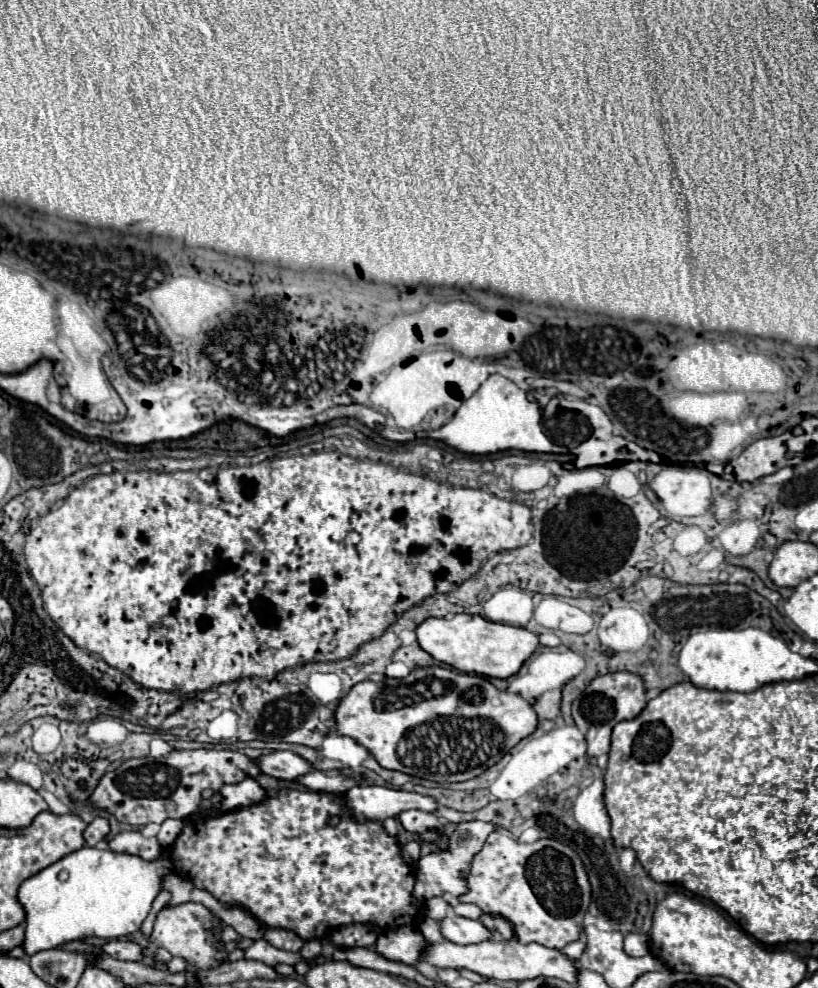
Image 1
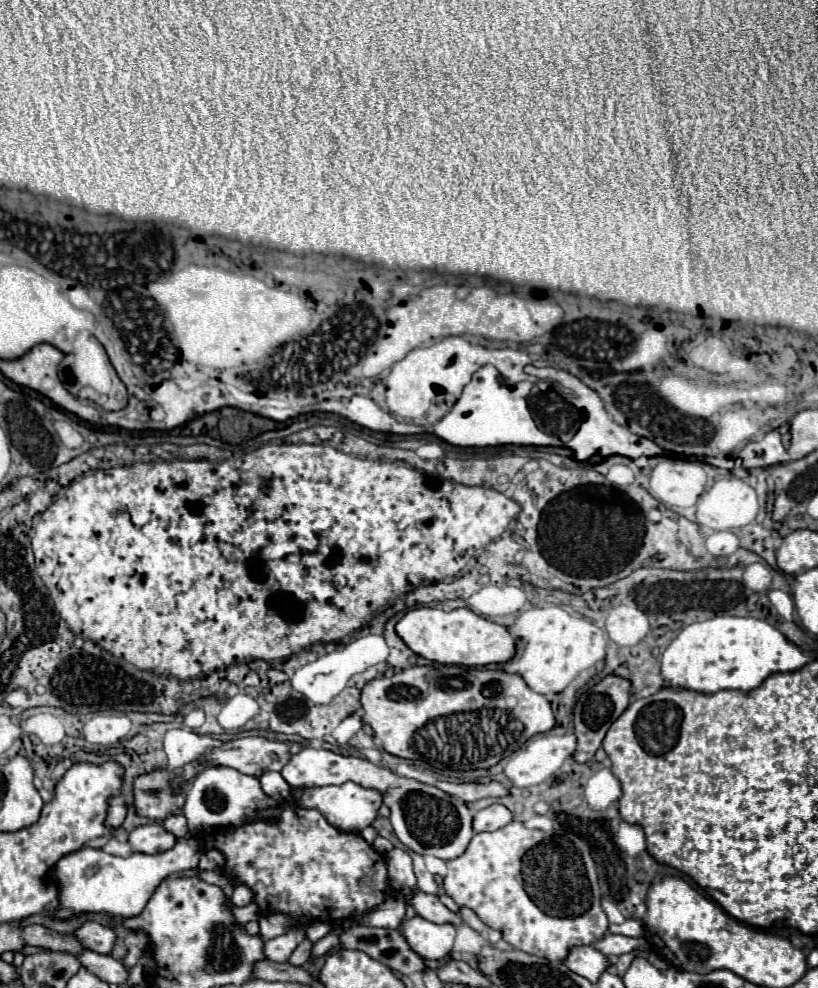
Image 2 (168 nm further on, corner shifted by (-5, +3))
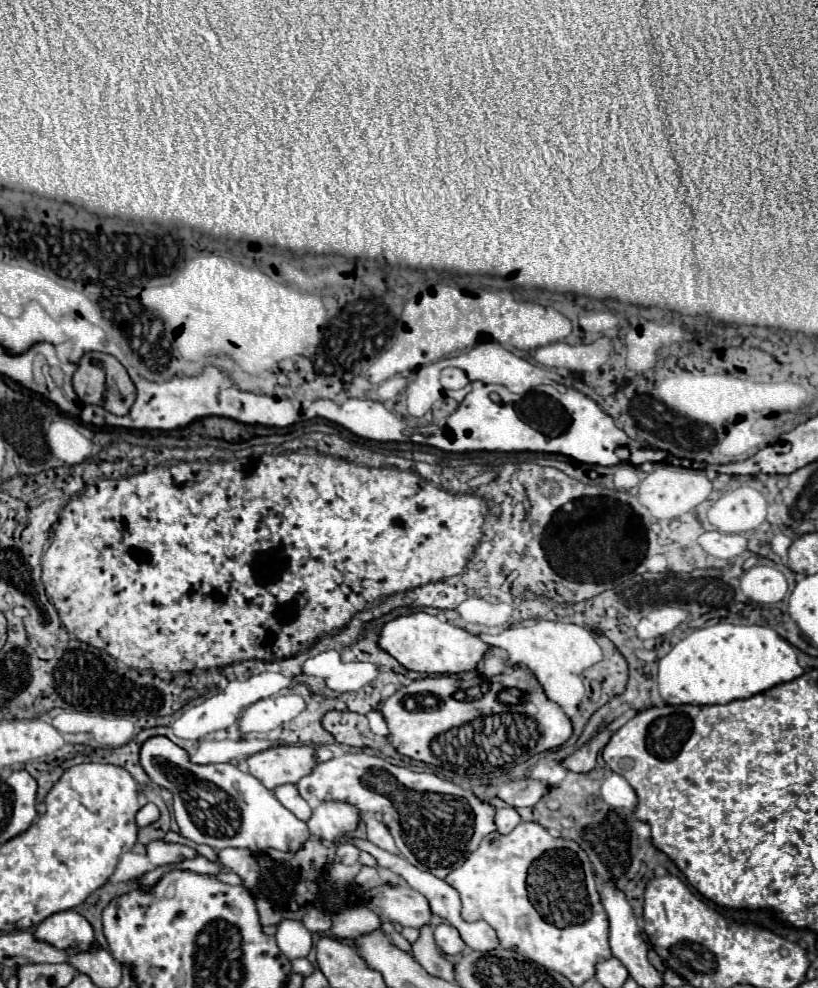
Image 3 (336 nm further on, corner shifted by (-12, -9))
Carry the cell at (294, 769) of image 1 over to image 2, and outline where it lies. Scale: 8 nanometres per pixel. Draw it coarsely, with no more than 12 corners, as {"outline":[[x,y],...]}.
{"outline":[[306,747],[280,773],[290,787],[354,781],[382,791],[394,833],[450,861],[472,813],[436,787],[362,757]]}

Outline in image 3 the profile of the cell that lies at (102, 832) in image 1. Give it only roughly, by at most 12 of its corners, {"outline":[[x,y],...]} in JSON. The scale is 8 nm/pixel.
{"outline":[[147,803],[137,813],[137,825],[147,827],[159,819],[159,809]]}

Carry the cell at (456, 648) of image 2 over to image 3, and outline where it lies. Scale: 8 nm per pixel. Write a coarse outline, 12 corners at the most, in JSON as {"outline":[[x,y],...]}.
{"outline":[[417,611],[383,623],[379,649],[405,669],[475,669],[487,643]]}

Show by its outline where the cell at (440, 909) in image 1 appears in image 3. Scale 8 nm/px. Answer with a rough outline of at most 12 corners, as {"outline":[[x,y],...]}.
{"outline":[[361,813],[369,841],[397,853],[395,841],[385,825],[371,813]]}

